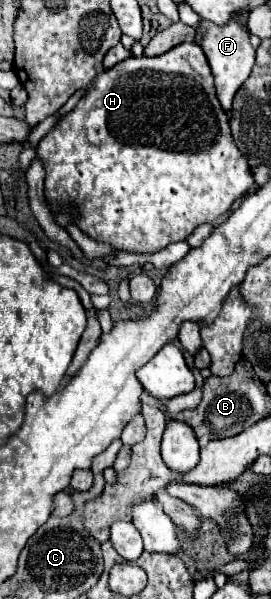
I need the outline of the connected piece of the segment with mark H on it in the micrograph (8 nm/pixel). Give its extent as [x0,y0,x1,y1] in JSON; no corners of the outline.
[37,42,255,254]

